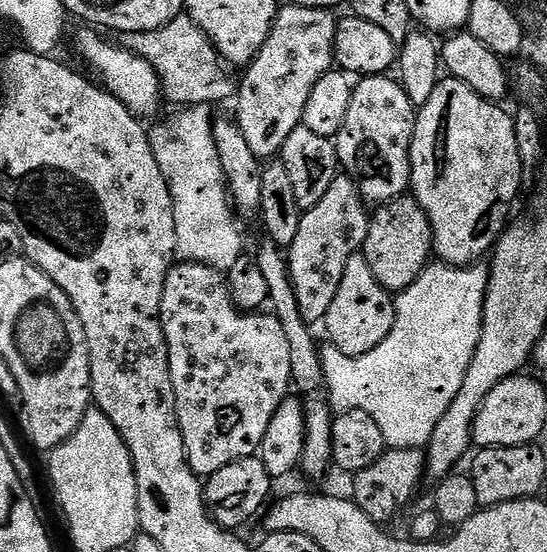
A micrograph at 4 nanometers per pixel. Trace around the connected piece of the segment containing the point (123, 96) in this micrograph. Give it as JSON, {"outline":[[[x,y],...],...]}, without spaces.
{"outline":[[[84,27],[76,37],[76,53],[88,64],[87,72],[96,73],[95,80],[117,97],[137,119],[154,116],[160,109],[160,101],[162,102],[162,86],[151,60],[144,55],[139,57],[128,49],[119,49],[118,46],[103,41],[99,35],[101,36],[99,32]]]}

